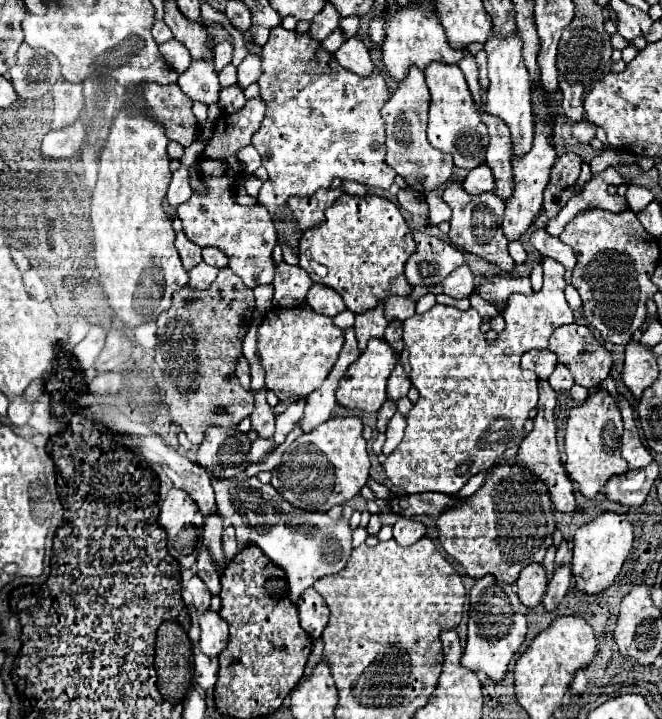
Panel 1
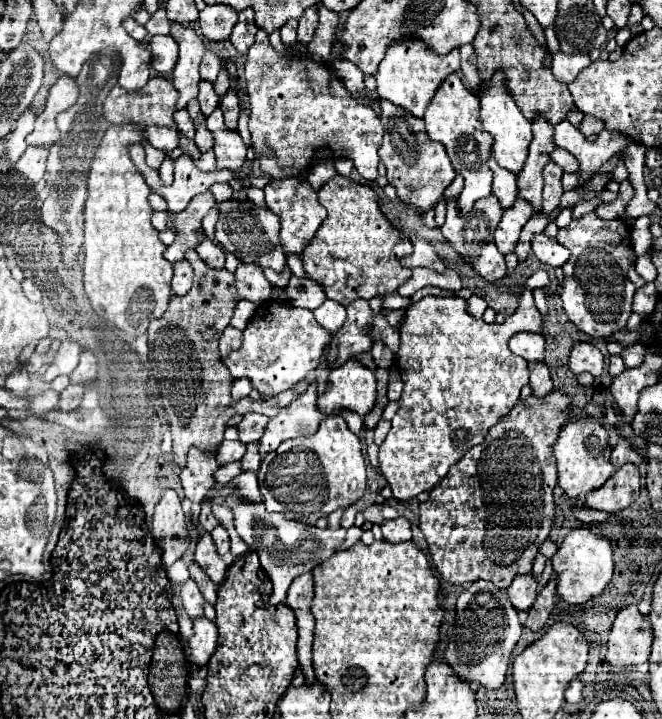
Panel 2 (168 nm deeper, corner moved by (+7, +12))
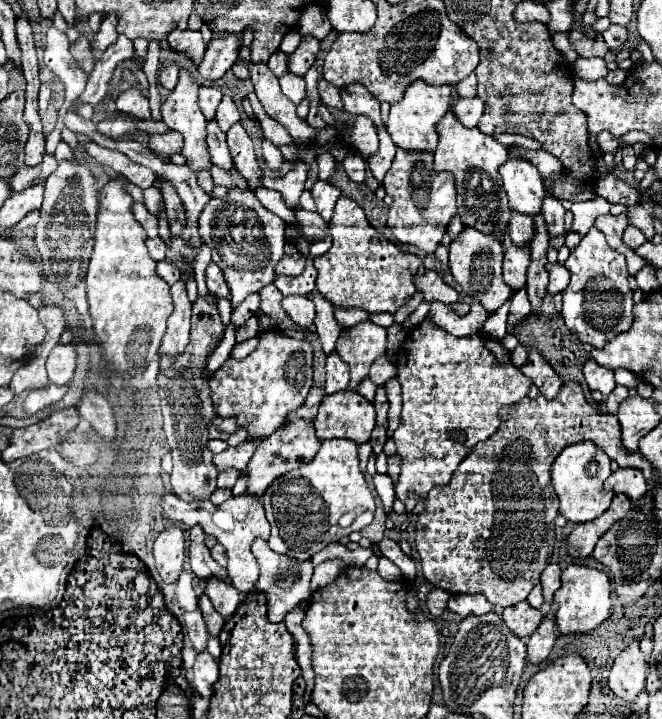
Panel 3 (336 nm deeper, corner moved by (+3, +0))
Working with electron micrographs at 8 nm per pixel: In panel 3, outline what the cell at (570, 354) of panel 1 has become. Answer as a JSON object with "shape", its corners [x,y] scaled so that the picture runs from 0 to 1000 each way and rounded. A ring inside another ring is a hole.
{"shape":[[[888,501],[879,512],[882,517],[882,526],[888,531],[888,540],[891,542],[906,542],[912,551],[921,548],[931,537],[927,531],[927,517],[921,512],[912,512],[912,509],[903,509],[897,501]]]}

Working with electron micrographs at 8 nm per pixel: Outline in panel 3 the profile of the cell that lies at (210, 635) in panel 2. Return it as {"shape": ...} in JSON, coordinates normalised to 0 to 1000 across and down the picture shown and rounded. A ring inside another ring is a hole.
{"shape":[[[314,904],[302,907],[290,929],[290,954],[308,971],[320,968],[320,951],[329,946],[329,918]]]}

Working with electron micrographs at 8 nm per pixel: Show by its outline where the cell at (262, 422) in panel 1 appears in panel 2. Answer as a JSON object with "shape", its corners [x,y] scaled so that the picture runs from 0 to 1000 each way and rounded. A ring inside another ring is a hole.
{"shape":[[[375,573],[369,576],[366,587],[356,592],[360,595],[360,612],[366,618],[378,618],[378,615],[390,615],[399,595],[405,590],[405,581],[396,579],[396,576],[384,576],[384,573]]]}

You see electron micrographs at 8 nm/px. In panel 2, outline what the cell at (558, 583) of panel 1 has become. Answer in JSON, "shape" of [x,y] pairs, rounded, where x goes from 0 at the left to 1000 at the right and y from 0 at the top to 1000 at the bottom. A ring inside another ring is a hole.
{"shape":[[[831,807],[831,809],[816,821],[807,843],[804,843],[801,851],[798,851],[798,860],[795,860],[792,871],[801,873],[804,879],[816,876],[816,873],[825,868],[825,862],[828,862],[834,846],[837,846],[837,840],[840,840],[840,834],[843,834],[843,832],[840,832],[840,809]]]}

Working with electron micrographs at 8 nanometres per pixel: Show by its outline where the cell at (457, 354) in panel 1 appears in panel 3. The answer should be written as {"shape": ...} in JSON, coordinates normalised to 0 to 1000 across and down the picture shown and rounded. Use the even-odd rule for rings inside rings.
{"shape":[[[650,442],[631,451],[616,473],[598,492],[601,531],[607,534],[607,576],[604,592],[592,604],[601,634],[604,634],[604,662],[598,670],[598,693],[613,698],[619,687],[628,687],[631,695],[640,695],[653,679],[668,679],[680,673],[680,665],[692,645],[713,629],[713,623],[737,612],[758,590],[755,570],[779,567],[789,554],[798,551],[804,540],[804,529],[795,526],[782,512],[770,503],[770,490],[752,473],[740,473],[737,467],[713,465],[713,467],[683,467],[671,456],[659,453]]]}

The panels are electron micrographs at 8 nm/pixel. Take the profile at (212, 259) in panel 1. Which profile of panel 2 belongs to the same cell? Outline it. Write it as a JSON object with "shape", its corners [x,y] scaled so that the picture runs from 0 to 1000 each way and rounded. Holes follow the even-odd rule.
{"shape":[[[308,334],[299,339],[296,350],[302,353],[302,359],[317,370],[317,373],[338,373],[338,353],[329,342],[323,342],[320,334]]]}

